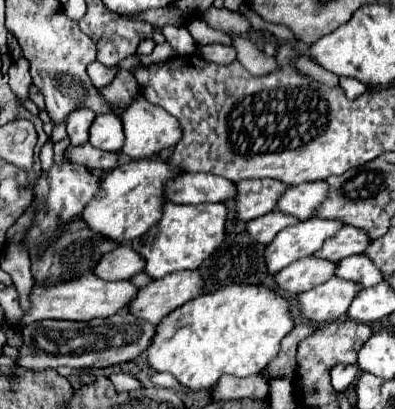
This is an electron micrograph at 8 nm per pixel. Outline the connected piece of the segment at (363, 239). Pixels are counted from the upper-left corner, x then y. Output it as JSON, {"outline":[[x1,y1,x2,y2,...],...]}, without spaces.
{"outline":[[342,226,334,236,330,236,324,246,314,252,314,256,322,258,322,260,330,260,330,262,338,262,346,256,352,254,362,254,364,248,368,248,370,240,368,236,364,236,364,232,360,232,358,228,348,228]]}

